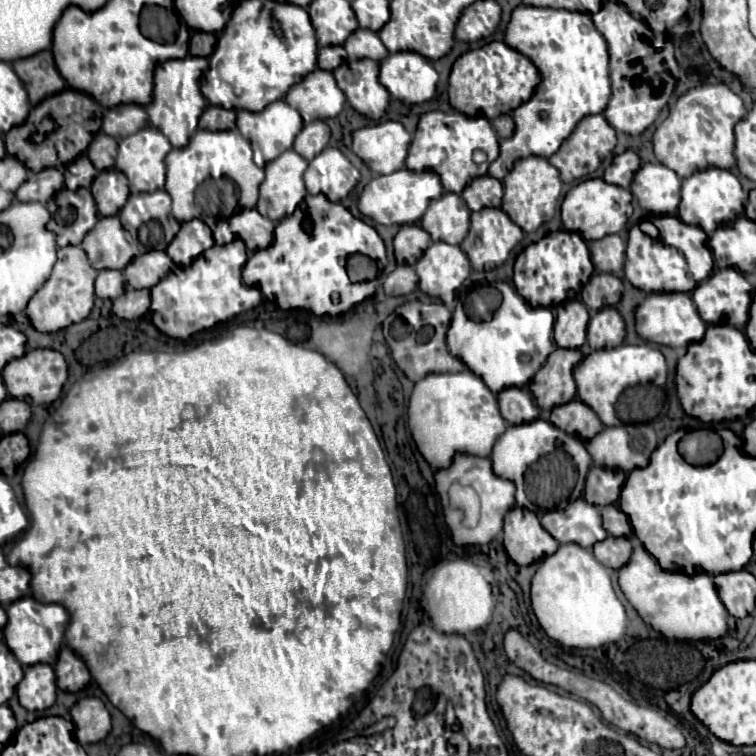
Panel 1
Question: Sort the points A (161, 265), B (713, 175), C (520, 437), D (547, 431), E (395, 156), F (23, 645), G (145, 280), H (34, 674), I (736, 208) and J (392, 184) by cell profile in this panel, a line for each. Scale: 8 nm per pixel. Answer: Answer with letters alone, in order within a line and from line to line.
A G
B I
C D
E
F
H
J

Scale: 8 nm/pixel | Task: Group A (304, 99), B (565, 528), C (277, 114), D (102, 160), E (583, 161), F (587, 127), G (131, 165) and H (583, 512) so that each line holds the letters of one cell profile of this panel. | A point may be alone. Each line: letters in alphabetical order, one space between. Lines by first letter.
A
B H
C
D
E F
G

